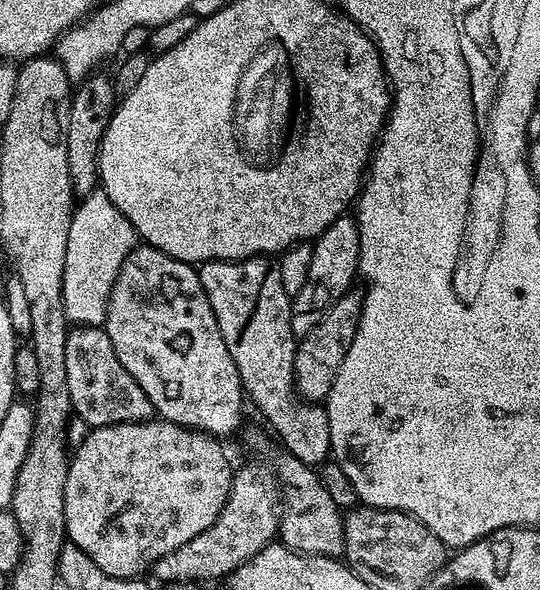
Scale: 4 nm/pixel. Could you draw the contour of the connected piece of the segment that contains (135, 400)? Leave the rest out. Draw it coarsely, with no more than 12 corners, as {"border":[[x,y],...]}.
{"border":[[69,329],[66,384],[85,427],[146,422],[107,329]]}

